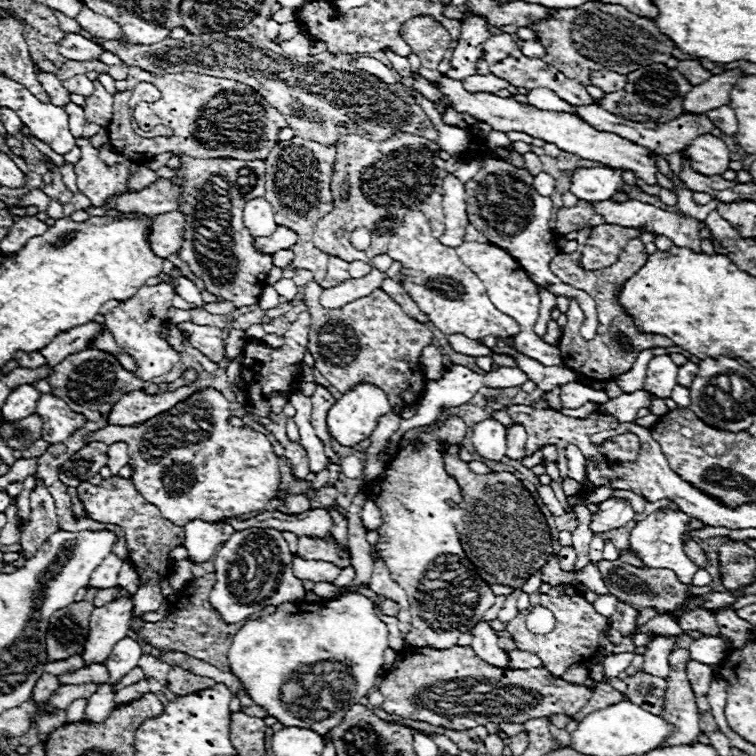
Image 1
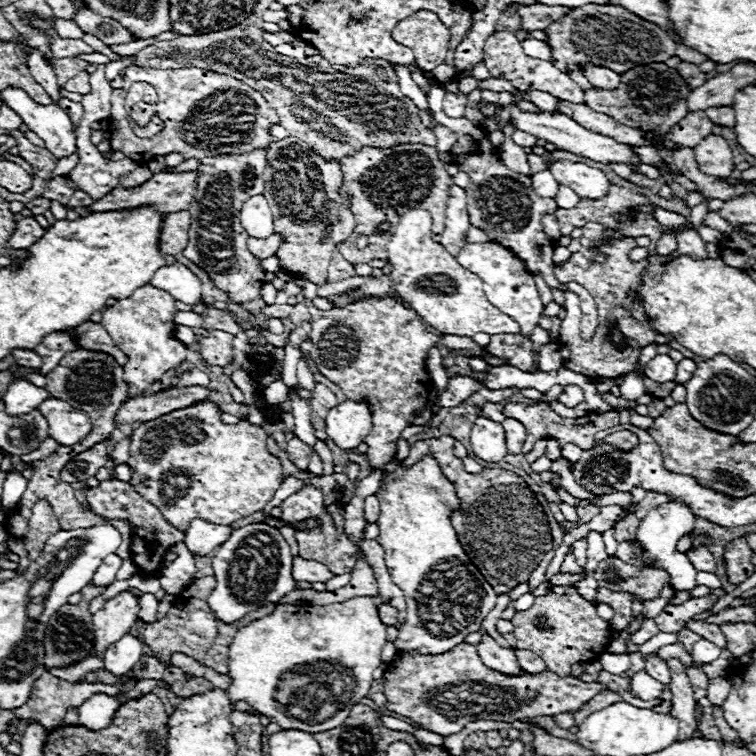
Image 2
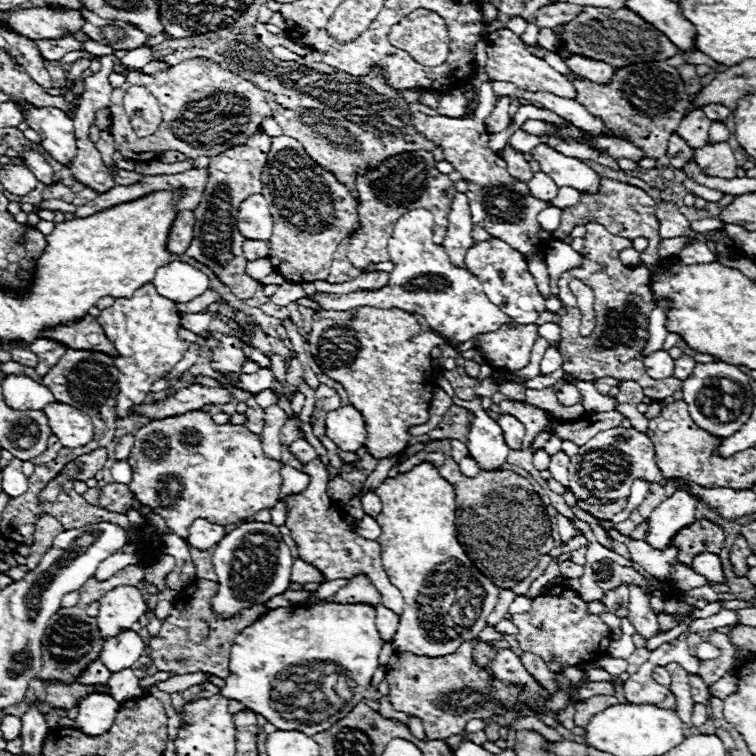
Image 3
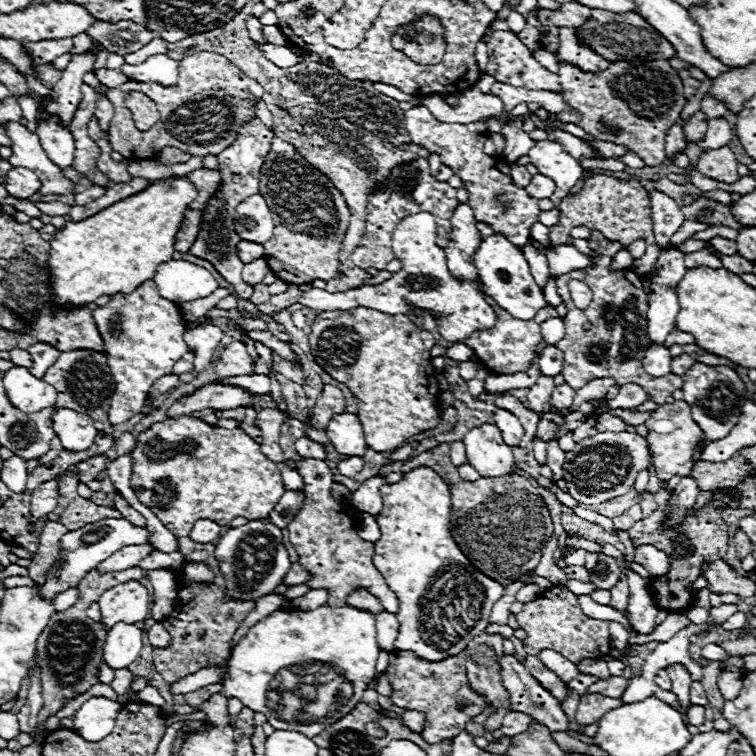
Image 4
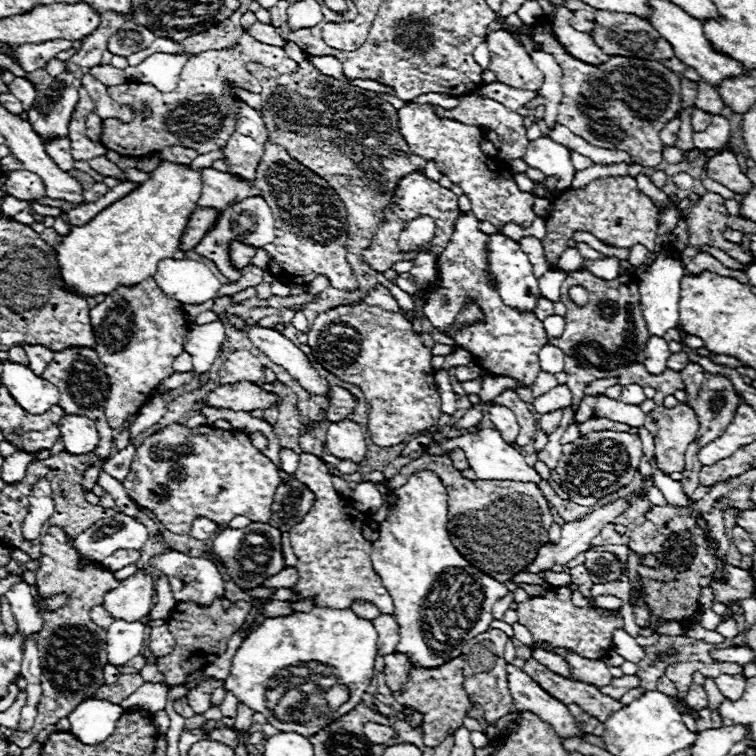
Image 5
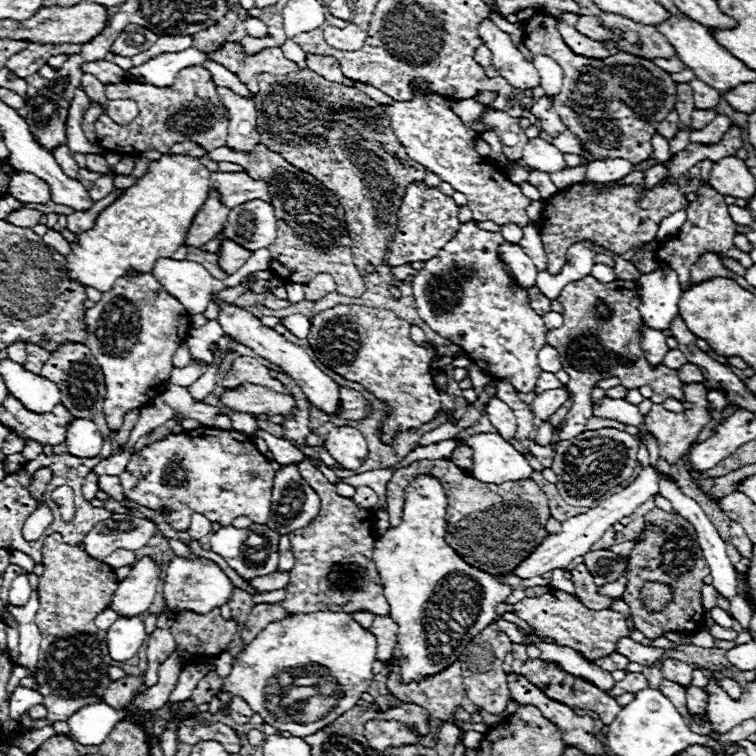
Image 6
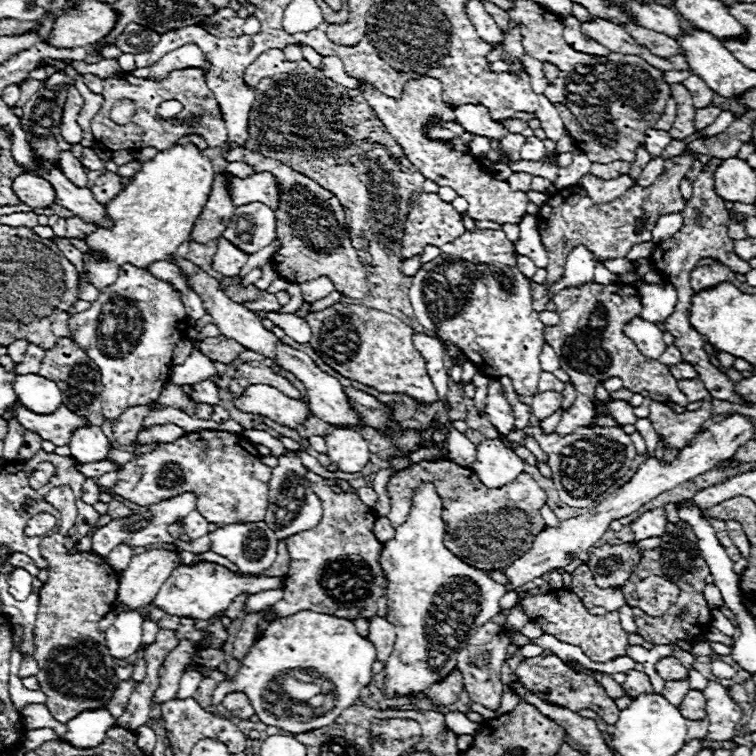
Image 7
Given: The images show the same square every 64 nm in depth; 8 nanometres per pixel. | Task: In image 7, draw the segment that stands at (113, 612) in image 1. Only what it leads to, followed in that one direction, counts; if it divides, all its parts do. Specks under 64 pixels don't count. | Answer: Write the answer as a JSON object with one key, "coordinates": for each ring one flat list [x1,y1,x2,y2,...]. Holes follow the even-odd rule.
{"coordinates":[[148,550,134,556,120,576,116,606,126,604,128,610,140,610,140,606,152,604,156,592,170,576,176,562,180,562,176,550]]}

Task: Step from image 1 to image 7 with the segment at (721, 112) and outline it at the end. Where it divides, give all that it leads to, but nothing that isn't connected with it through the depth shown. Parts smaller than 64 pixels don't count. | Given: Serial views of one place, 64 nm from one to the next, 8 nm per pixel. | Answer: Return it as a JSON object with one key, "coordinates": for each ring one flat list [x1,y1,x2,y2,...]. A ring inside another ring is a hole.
{"coordinates":[[690,76,688,80,682,82,690,92,692,92,692,102,696,108,706,108,712,104,712,98,714,98,714,92,704,84,704,80,700,80,698,76]]}

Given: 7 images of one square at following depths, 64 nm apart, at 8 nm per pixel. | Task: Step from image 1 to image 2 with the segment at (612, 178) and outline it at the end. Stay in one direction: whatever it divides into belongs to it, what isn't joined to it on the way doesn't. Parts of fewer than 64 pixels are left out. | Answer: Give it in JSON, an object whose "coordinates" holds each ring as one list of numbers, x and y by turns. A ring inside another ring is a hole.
{"coordinates":[[554,162,552,174,560,184,572,188,580,198,600,200,610,190,610,180,602,170,580,162]]}

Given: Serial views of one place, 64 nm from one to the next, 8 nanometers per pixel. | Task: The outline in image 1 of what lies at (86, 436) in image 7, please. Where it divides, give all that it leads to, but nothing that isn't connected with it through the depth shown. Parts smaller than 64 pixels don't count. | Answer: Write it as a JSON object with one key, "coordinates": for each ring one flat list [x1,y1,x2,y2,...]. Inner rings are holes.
{"coordinates":[[54,394,40,396,36,404,36,414,42,416,44,428,42,428,42,440,56,444,66,440,76,428,84,424,84,416,72,412,64,400,60,400]]}

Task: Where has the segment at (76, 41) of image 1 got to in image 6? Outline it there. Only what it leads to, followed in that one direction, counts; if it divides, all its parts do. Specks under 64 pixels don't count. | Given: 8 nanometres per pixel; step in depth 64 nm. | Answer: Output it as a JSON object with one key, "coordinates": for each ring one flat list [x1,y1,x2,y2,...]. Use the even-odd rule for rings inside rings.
{"coordinates":[[28,44,28,48,20,50,18,54,10,56,6,62,6,68,14,72,16,78,26,78,34,72,38,72,50,56,56,54,78,54,80,46,74,44]]}

